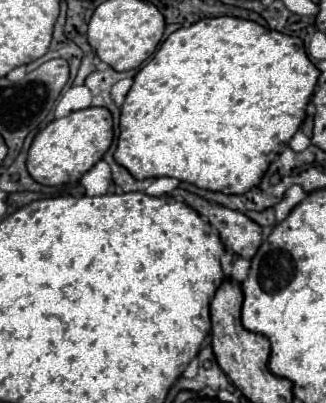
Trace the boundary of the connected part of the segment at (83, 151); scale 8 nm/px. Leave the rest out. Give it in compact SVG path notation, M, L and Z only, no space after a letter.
M88 107L82 111L74 111L68 117L54 119L32 141L26 159L28 173L42 185L78 183L80 177L104 157L113 139L113 119L108 109Z

